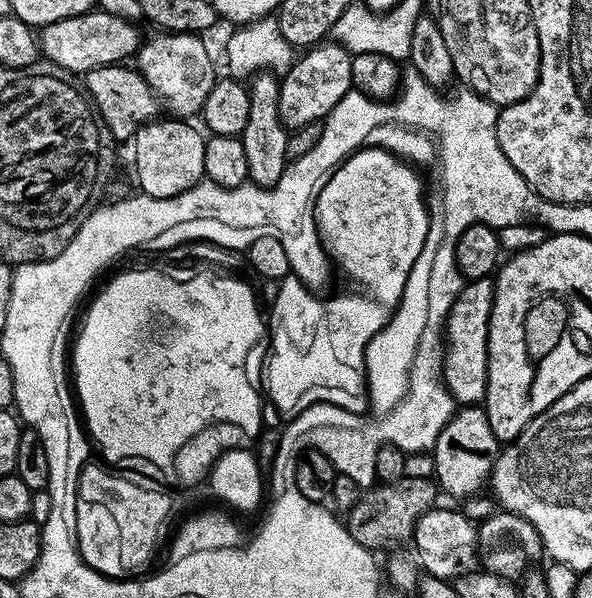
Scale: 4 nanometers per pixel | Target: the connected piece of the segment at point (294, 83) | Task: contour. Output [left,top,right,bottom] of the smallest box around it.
[278,42,353,128]

